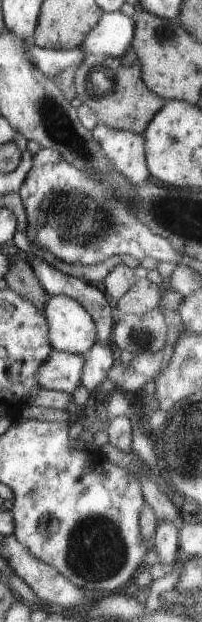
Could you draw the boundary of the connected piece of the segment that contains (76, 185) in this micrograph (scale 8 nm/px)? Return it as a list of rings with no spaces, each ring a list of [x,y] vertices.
[[[65,160],[56,164],[45,164],[32,167],[25,176],[25,181],[18,191],[24,205],[27,216],[28,239],[38,245],[51,251],[57,259],[65,263],[77,265],[97,265],[103,263],[105,259],[113,255],[129,255],[139,259],[141,262],[144,257],[151,257],[156,261],[168,261],[169,263],[179,263],[179,251],[167,241],[155,235],[139,221],[138,217],[129,211],[125,204],[113,195],[109,195],[108,189],[103,189],[101,183],[97,183],[91,175],[85,171],[75,169]]]

